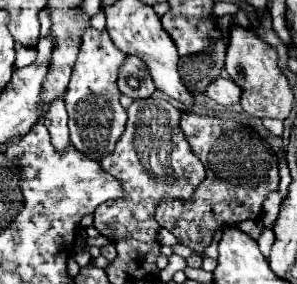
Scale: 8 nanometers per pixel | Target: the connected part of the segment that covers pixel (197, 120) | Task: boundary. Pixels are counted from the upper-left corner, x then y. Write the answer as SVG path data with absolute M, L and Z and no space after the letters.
M182 112L180 128L190 142L192 152L198 154L206 166L206 178L198 190L194 190L190 202L164 198L156 208L156 220L162 228L172 232L180 244L196 252L204 252L220 226L260 218L266 194L278 188L278 158L256 130L234 120Z

